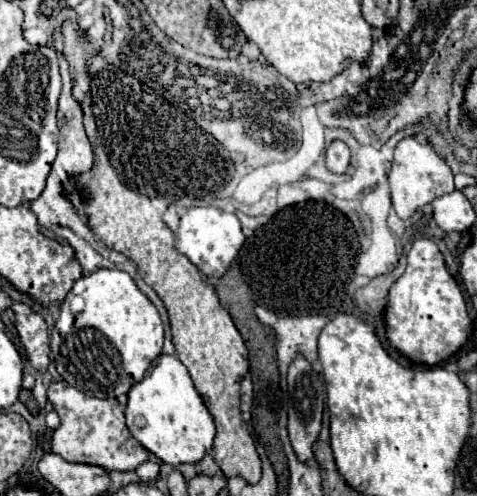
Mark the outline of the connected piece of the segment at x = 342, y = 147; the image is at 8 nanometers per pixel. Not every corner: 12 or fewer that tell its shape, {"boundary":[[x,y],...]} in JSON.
{"boundary":[[334,140],[326,150],[326,168],[344,174],[350,150]]}

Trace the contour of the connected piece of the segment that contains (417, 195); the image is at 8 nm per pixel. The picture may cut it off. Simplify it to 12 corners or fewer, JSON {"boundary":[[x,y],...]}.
{"boundary":[[404,138],[388,174],[402,220],[456,190],[432,144]]}

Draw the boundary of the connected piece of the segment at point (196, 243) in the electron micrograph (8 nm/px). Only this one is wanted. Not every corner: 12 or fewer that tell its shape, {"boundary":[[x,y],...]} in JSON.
{"boundary":[[215,206],[190,208],[176,250],[220,278],[244,244],[240,220]]}

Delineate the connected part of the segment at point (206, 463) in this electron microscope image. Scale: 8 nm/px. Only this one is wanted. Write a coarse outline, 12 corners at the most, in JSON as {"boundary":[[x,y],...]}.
{"boundary":[[210,454],[202,458],[204,476],[220,476],[218,464]]}

